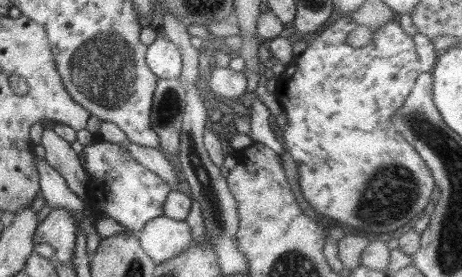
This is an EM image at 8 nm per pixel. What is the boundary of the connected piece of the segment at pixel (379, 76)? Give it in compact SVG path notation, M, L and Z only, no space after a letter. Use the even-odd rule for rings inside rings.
M340 16L326 25L277 78L275 94L287 114L287 126L281 132L285 136L283 146L299 168L299 186L305 200L319 214L331 216L365 232L386 234L417 216L429 204L435 185L432 172L391 122L395 112L405 104L415 78L420 75L419 59L414 40L402 30L397 17L374 30L371 41L361 48L353 48L346 42L357 26L350 16Z

